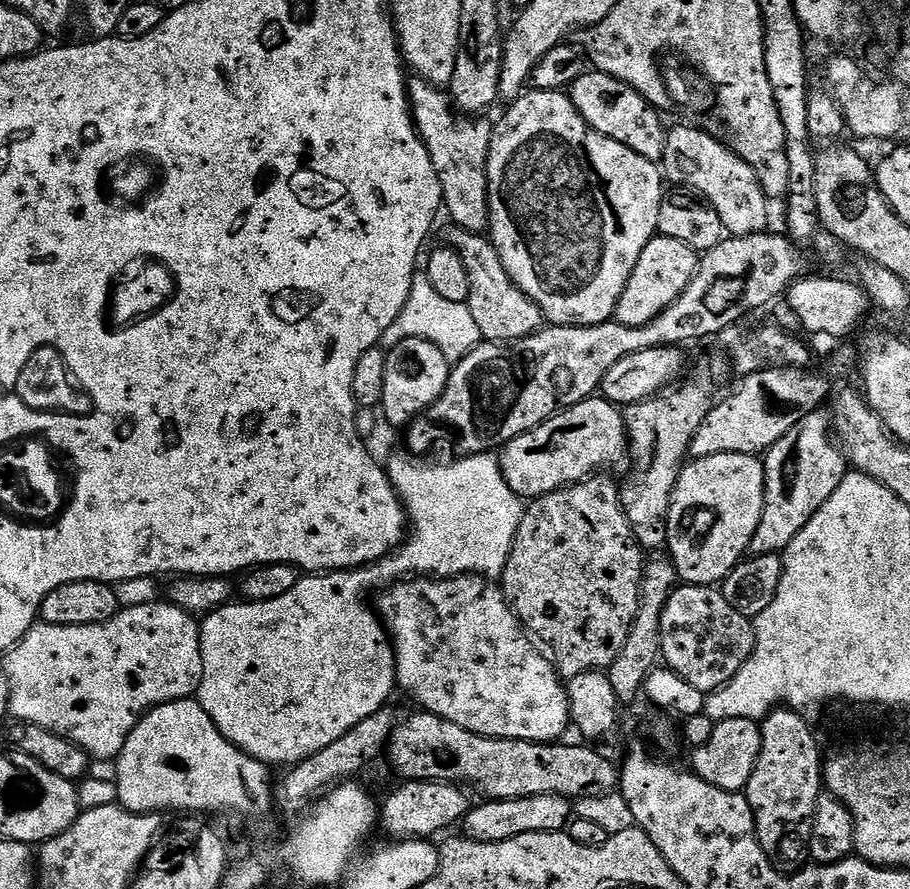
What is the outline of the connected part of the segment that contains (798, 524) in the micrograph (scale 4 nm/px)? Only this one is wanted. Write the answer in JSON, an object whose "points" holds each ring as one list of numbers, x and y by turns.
{"points":[[824,410,796,421,794,427,763,453,764,509,748,552,753,556,783,554,794,538,838,490,846,474,846,456,834,439,834,424]]}

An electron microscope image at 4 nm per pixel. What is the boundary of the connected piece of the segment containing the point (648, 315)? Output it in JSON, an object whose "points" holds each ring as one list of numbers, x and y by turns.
{"points":[[657,234,642,250,642,258,638,258,638,266,634,266,634,274,630,274,630,282,626,282,626,290,622,290,622,298,616,307,615,323,624,324,627,328,646,326,658,314,670,307,694,278,698,252,690,246,676,241,674,238]]}

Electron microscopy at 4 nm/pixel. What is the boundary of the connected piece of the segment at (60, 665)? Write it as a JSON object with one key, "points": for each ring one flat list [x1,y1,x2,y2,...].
{"points":[[157,602,148,605,134,605,133,608,121,607,120,613,110,622,102,622,94,626,54,626,37,622,21,638,19,644,3,657,2,671,8,679,8,711,17,721,34,726,42,726,70,742,74,742,89,757,100,760,115,761,120,751,126,746,126,738,136,728,136,723,144,717,145,712,151,712,159,704,168,704,172,700,189,699,199,689,202,678,202,650,200,649,200,624,197,617,189,612,183,612,177,604,171,602]]}

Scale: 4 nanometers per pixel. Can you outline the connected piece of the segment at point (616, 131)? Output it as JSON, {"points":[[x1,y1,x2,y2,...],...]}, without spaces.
{"points":[[586,70,572,83,570,95,580,117,598,130,598,134,614,138,614,142,622,142,622,146,634,150,634,154,642,154,642,158,653,162,663,161,668,132,660,121,661,113,646,98,642,98,638,90,605,72]]}

